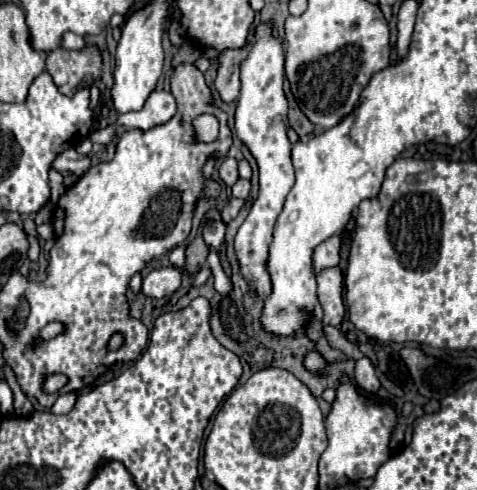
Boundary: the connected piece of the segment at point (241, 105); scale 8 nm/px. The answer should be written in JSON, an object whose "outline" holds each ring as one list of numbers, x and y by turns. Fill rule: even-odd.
{"outline":[[262,21,254,27,254,37,248,47,246,59,240,63,242,91,236,103,236,135,250,149,258,163,258,197,250,207,248,217,240,225,234,239,234,255,240,265,242,277,248,281,248,291,262,299,272,293,268,273,268,243,272,241,274,223,282,211,288,189,294,185,294,171,290,161,290,141,286,137,286,113,288,101,284,97,284,43,272,33,270,21]]}

